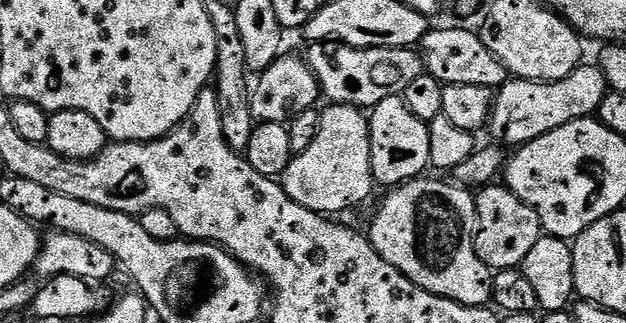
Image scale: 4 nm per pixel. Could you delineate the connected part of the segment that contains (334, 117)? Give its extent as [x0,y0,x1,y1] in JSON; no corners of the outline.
[282,104,374,216]

